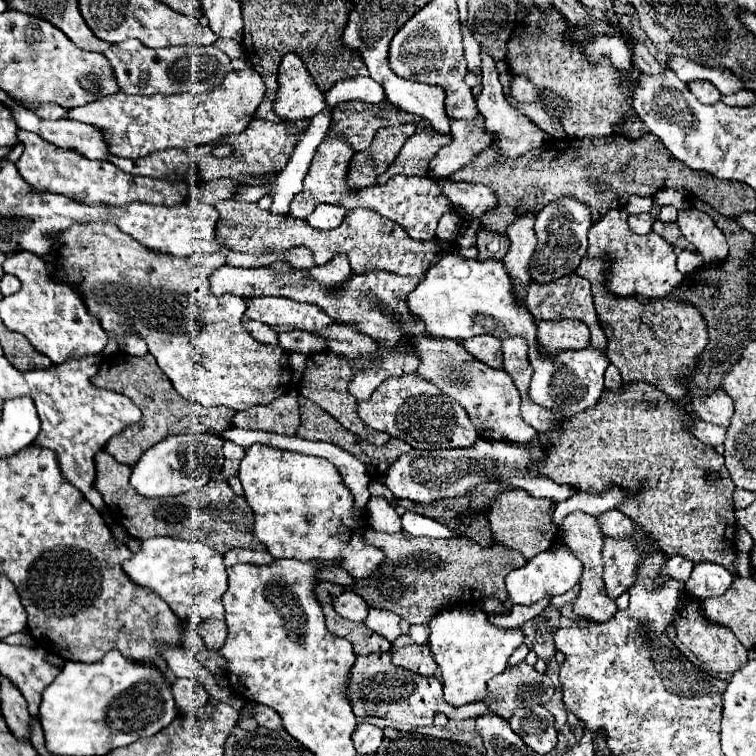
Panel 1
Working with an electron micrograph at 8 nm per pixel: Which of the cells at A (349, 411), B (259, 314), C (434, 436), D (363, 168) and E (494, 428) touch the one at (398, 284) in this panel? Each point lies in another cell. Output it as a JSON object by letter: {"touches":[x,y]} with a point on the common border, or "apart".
{"A":{"touches":[348,384]},"B":{"touches":[296,300]},"C":{"touches":[386,380]},"D":"apart","E":{"touches":[416,350]}}

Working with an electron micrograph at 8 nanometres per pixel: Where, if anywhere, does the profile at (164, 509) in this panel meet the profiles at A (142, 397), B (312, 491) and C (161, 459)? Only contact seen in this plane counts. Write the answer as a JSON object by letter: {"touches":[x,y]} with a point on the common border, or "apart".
{"A":{"touches":[117,459]},"B":{"touches":[253,523]},"C":{"touches":[167,495]}}

